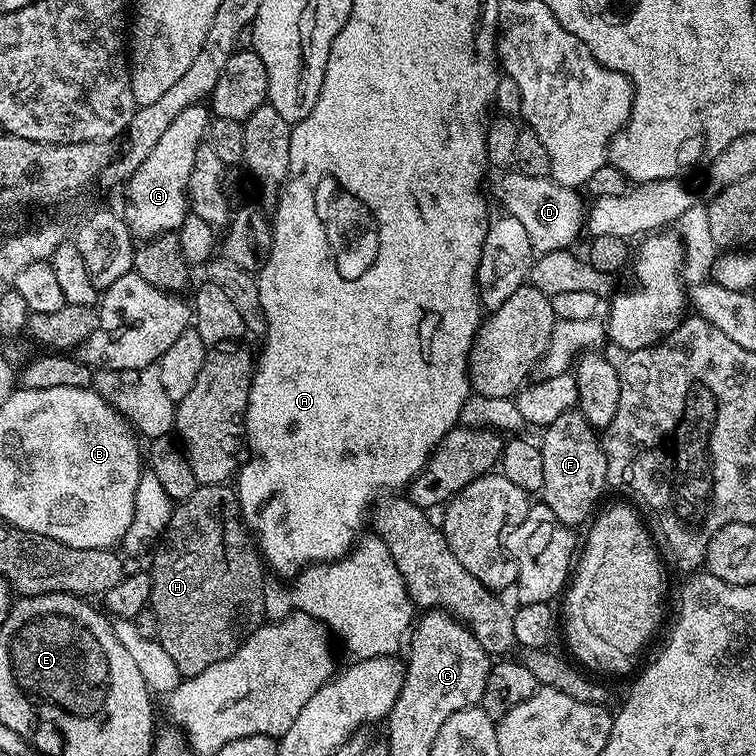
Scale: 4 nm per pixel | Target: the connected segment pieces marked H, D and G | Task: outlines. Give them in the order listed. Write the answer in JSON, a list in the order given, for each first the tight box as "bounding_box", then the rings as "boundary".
[{"bounding_box":[150,484,266,677],"boundary":[[[201,484],[190,494],[190,498],[179,501],[172,509],[172,517],[165,528],[162,539],[155,545],[154,552],[157,556],[153,558],[150,571],[152,573],[152,603],[150,605],[152,613],[158,618],[158,639],[162,650],[174,658],[174,666],[178,666],[181,677],[197,676],[206,670],[206,666],[214,666],[214,662],[230,658],[234,650],[249,634],[258,630],[260,625],[265,623],[264,598],[266,587],[264,588],[265,565],[262,563],[262,557],[254,543],[253,537],[244,526],[244,520],[240,517],[240,501],[236,498],[235,487],[228,484]]]},{"bounding_box":[492,170,586,253],"boundary":[[[515,170],[497,176],[500,177],[493,182],[492,192],[505,208],[503,211],[520,221],[529,235],[533,253],[558,252],[573,247],[576,235],[586,228],[586,200],[577,189],[562,186],[551,176],[523,176]]]},{"bounding_box":[122,104,210,241],"boundary":[[[204,104],[186,106],[186,110],[182,110],[174,122],[170,122],[170,127],[162,130],[162,138],[158,138],[154,150],[150,150],[146,162],[142,162],[142,166],[138,166],[138,170],[134,170],[134,174],[126,181],[128,201],[122,207],[122,215],[133,237],[146,241],[163,232],[176,232],[190,215],[190,170],[194,166],[194,154],[198,146],[205,143],[209,123],[210,112]]]}]

